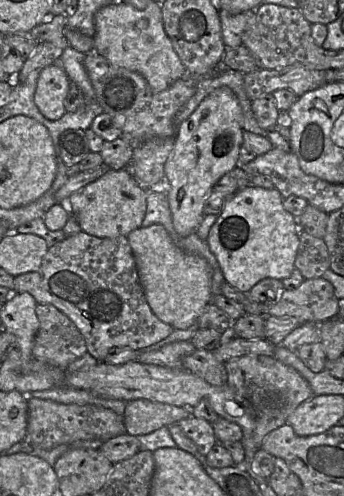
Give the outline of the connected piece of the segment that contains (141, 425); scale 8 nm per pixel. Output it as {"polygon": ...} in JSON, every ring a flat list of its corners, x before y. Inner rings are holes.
{"polygon":[[146,399,127,402,123,415,126,433,136,437,150,434,163,426,168,427,190,416,190,409]]}

